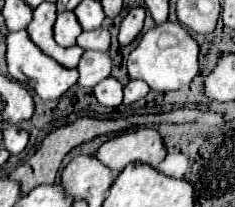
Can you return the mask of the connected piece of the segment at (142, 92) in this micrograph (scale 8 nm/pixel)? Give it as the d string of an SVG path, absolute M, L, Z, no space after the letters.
M129 81L123 87L123 105L131 105L131 103L143 99L147 93L149 93L147 83L143 83L143 81Z

